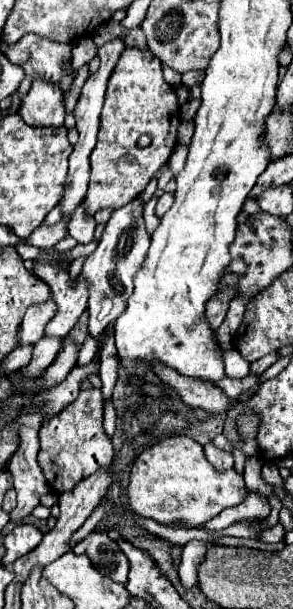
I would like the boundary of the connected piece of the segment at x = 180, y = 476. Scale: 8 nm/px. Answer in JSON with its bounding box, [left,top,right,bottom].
[130,436,248,528]

